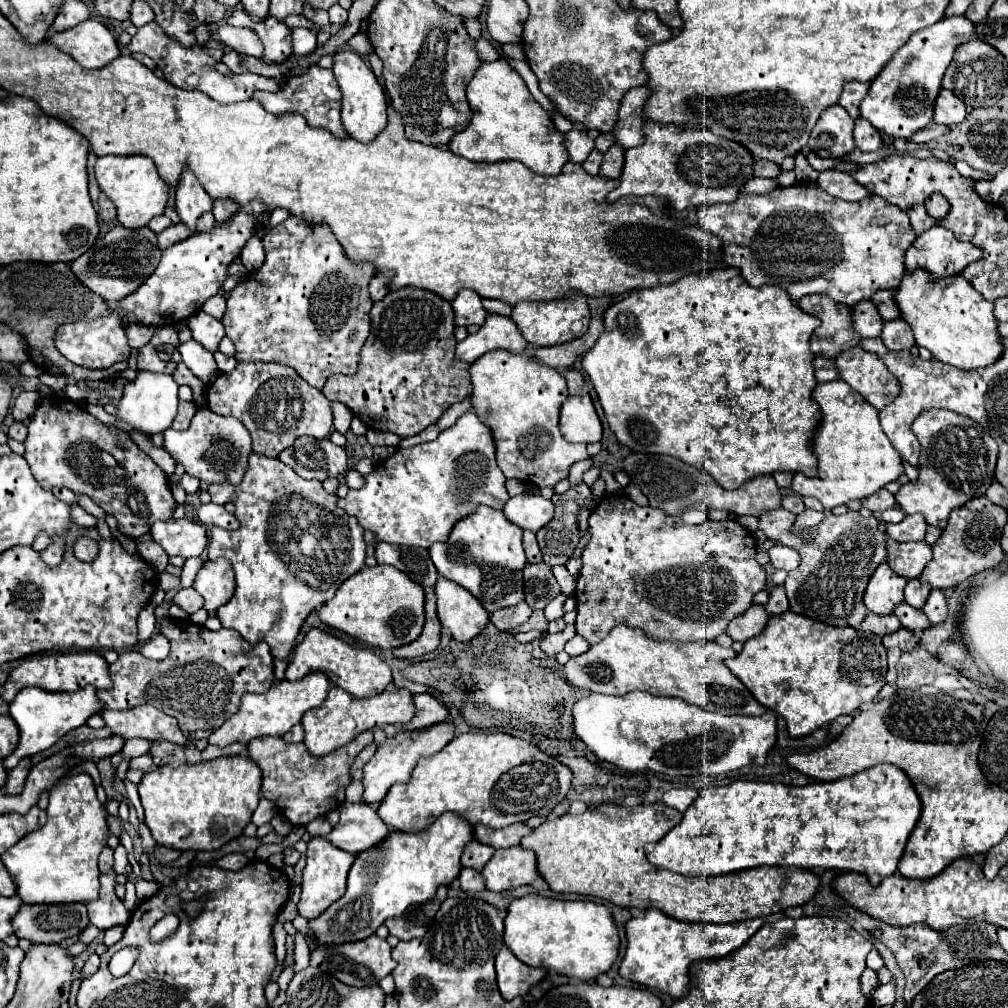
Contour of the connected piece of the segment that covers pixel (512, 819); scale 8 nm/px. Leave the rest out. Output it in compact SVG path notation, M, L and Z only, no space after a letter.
M466 733L456 735L456 739L452 739L450 745L446 745L440 753L422 757L414 767L408 783L394 783L378 805L378 815L388 827L404 833L426 831L436 821L436 817L446 811L460 813L472 821L472 825L482 823L488 827L508 827L520 821L528 821L534 815L550 815L550 811L566 797L570 783L572 773L566 765L542 753L538 747L524 739L506 733Z

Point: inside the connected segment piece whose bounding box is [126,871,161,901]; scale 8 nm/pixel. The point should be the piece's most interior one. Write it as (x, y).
(144, 889)

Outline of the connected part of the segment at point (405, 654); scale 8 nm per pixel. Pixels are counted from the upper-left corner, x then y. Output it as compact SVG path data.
M426 591L426 625L422 629L422 635L406 645L406 647L396 647L392 653L398 659L414 659L414 657L422 657L426 653L432 653L438 643L440 643L440 621L436 615L436 597L434 591Z

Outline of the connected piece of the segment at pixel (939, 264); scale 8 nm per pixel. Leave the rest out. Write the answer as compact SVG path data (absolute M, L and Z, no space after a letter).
M934 225L916 237L914 247L906 251L906 271L924 269L932 281L952 277L964 271L966 265L978 261L982 249L972 243L962 243L942 225Z

